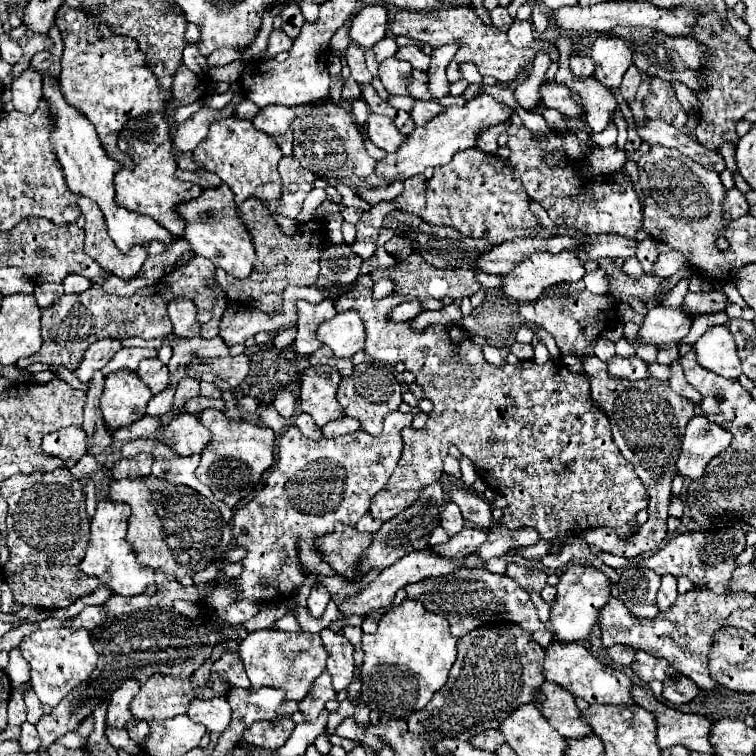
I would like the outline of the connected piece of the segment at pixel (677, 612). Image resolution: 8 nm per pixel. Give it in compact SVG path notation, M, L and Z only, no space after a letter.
M693 588L687 594L679 594L677 602L667 610L657 614L653 620L639 620L635 618L619 598L609 598L607 606L599 610L599 628L601 640L605 648L613 644L633 646L635 650L647 650L653 656L665 658L675 670L689 676L701 690L719 688L717 682L709 676L707 654L713 646L715 630L725 626L725 620L735 608L747 608L755 604L755 596L747 592L729 592L729 594L715 594L705 588Z

